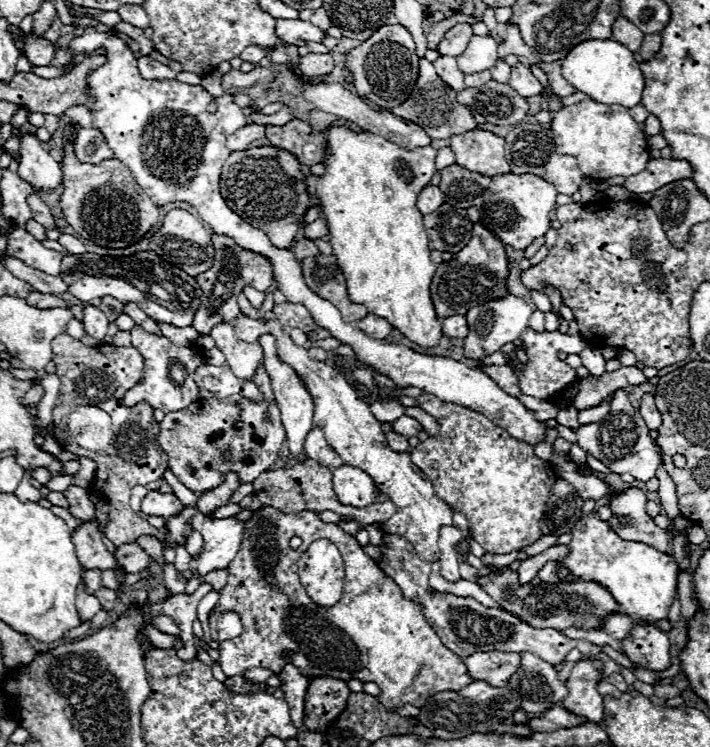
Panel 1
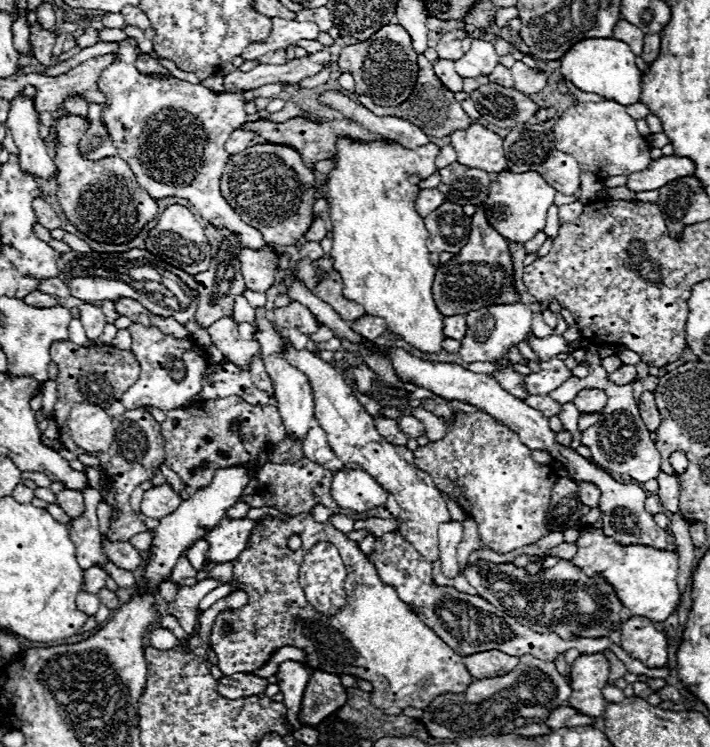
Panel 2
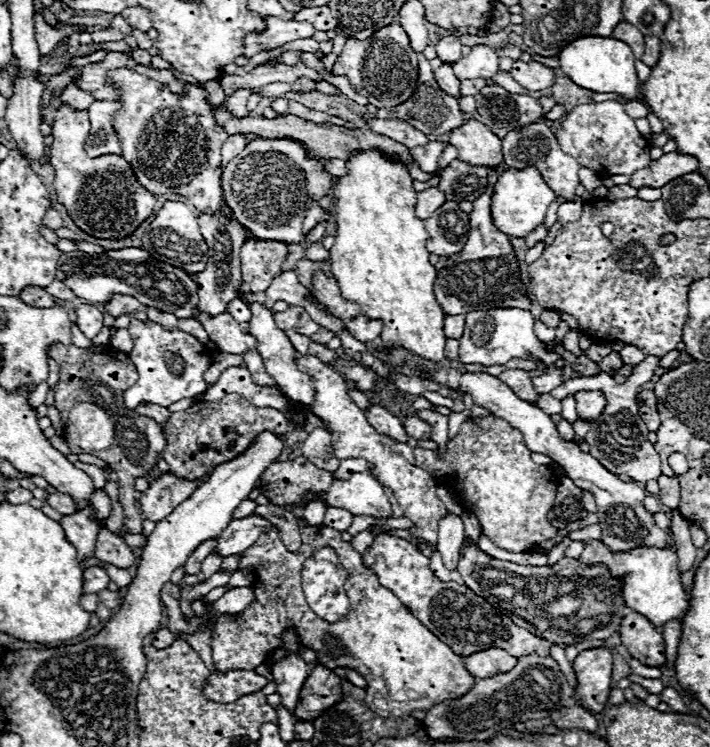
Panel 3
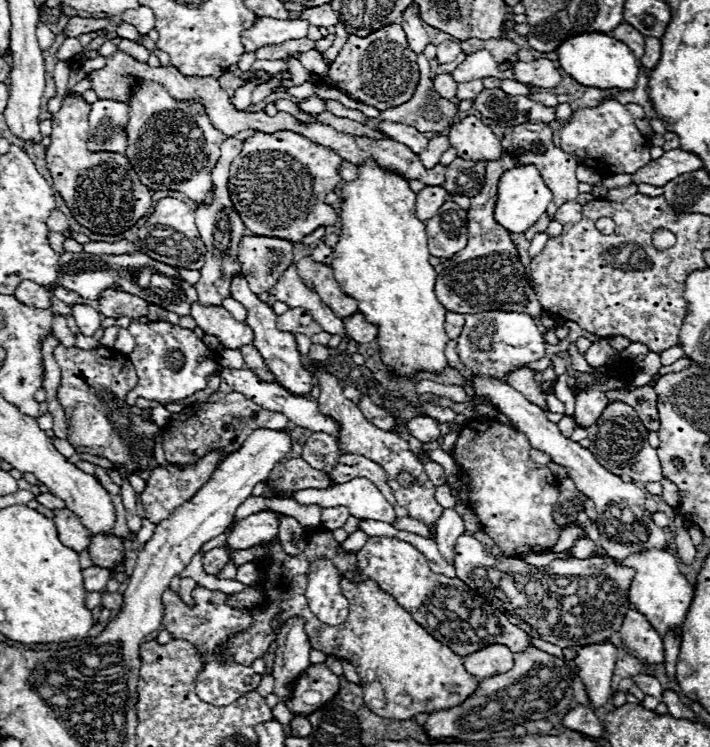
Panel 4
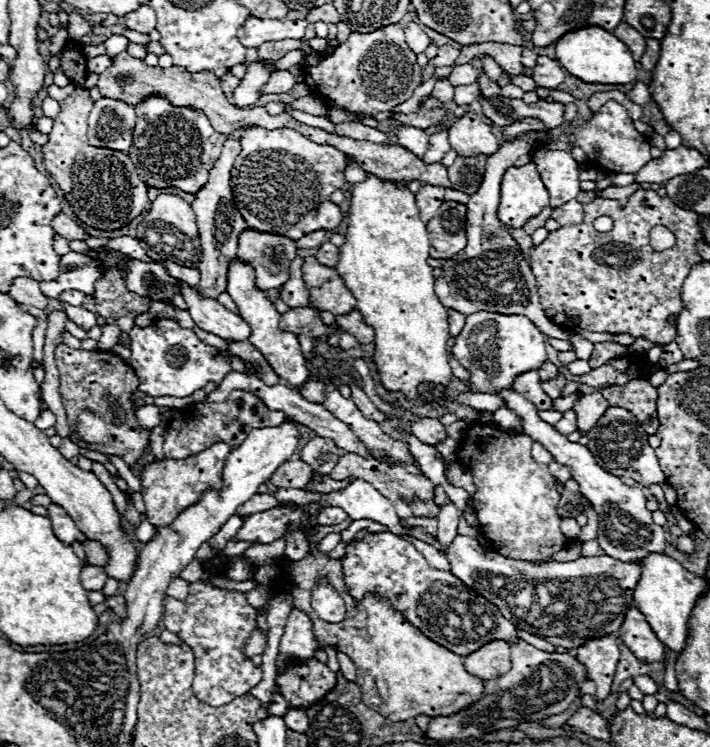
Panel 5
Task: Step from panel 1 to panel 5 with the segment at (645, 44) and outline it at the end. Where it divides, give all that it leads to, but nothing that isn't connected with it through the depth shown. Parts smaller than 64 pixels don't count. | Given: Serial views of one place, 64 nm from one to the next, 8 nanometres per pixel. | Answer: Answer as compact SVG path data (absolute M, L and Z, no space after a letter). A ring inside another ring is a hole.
M648 38L646 40L646 52L644 52L640 64L644 66L644 70L654 70L658 58L660 58L660 40Z

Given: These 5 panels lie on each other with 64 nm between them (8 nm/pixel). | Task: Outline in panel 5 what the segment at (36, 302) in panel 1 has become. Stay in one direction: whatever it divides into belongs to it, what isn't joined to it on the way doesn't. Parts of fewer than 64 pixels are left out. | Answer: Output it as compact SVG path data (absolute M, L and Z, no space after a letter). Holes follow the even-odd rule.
M16 278L10 286L10 296L24 306L36 306L40 310L48 306L48 298L42 294L38 282L32 278Z

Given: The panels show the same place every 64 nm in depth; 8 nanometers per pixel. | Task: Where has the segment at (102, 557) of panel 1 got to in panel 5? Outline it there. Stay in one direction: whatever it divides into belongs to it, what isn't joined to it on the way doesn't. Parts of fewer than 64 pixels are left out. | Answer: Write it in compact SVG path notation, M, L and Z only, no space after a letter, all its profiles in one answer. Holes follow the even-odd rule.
M50 504L48 506L48 518L54 526L54 534L58 534L58 538L62 538L62 542L66 542L68 546L74 544L76 540L80 540L80 542L86 540L86 536L78 530L76 522L66 514L64 508L60 508L56 504Z

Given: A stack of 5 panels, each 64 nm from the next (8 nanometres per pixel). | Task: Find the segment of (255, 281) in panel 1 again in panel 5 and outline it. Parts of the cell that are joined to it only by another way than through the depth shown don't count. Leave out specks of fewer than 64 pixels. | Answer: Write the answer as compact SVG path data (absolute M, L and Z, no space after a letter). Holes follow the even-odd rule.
M244 230L240 234L238 240L238 258L250 266L254 266L256 272L256 286L266 292L272 290L280 284L284 284L288 280L288 270L290 270L290 262L296 256L296 242L290 238L282 238L282 236L274 236L274 234L262 234L256 230Z

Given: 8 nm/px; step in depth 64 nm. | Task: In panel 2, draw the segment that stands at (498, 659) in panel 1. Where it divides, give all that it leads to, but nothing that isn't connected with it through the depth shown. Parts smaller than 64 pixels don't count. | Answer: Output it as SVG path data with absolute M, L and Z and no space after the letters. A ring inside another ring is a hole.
M488 650L488 652L464 656L462 662L466 664L466 668L476 680L482 680L482 678L494 678L494 676L508 674L510 670L516 668L518 658L502 654L500 650Z

